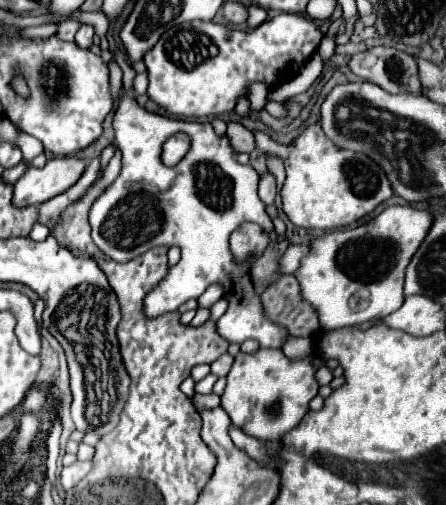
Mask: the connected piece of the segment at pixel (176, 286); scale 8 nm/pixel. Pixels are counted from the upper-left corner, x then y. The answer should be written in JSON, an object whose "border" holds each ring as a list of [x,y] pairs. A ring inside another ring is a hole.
{"border":[[[123,92],[123,100],[113,118],[115,128],[115,144],[123,154],[123,168],[117,180],[93,202],[89,212],[91,236],[101,252],[117,262],[127,262],[151,248],[177,246],[181,250],[181,260],[177,266],[169,268],[169,292],[147,294],[145,298],[145,314],[159,316],[165,312],[175,312],[185,300],[199,298],[211,284],[223,286],[223,298],[227,298],[229,308],[217,320],[217,332],[229,344],[243,344],[245,340],[257,340],[261,348],[277,348],[281,350],[289,338],[289,332],[281,328],[281,324],[273,324],[273,320],[265,320],[261,312],[261,298],[255,294],[249,278],[249,262],[237,262],[231,248],[229,236],[245,222],[255,222],[263,228],[263,232],[273,232],[273,222],[265,212],[265,204],[257,194],[259,174],[253,166],[243,166],[237,162],[237,152],[233,150],[227,136],[217,136],[209,122],[189,122],[189,120],[171,120],[165,116],[157,116],[147,112],[145,108],[135,104],[135,92]],[[175,132],[185,132],[191,136],[189,154],[173,168],[161,164],[161,146]]]}

